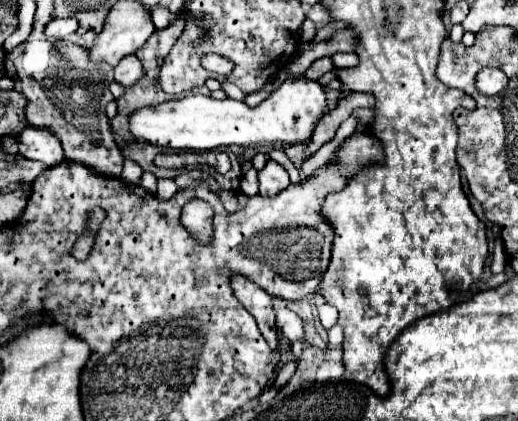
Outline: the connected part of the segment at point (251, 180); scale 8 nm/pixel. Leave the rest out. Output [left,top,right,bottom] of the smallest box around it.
[239,168,257,196]

